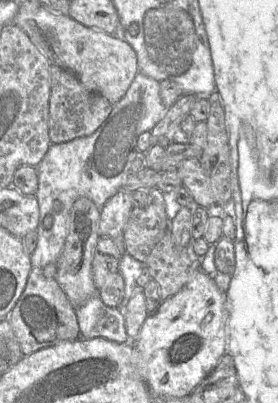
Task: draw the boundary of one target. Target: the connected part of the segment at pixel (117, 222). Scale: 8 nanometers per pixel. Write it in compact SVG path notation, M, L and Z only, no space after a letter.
M119 190L100 209L99 237L116 238L123 234L125 224L133 208L133 191Z

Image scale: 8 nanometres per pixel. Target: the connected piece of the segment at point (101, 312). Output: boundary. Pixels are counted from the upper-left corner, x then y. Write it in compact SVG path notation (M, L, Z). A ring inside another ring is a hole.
M98 294L91 296L83 305L75 308L80 338L103 337L125 343L128 335L124 316L117 307L106 306Z

